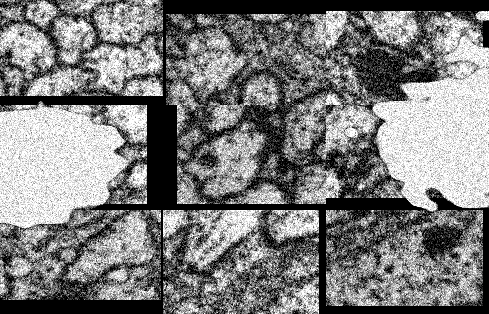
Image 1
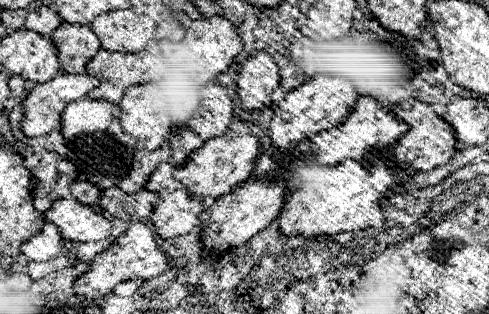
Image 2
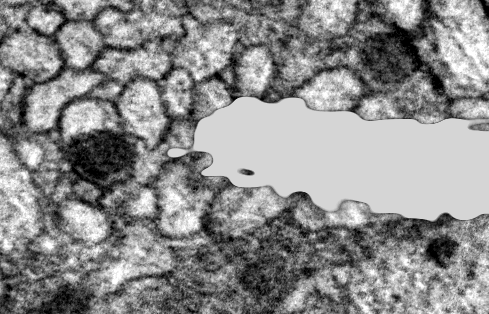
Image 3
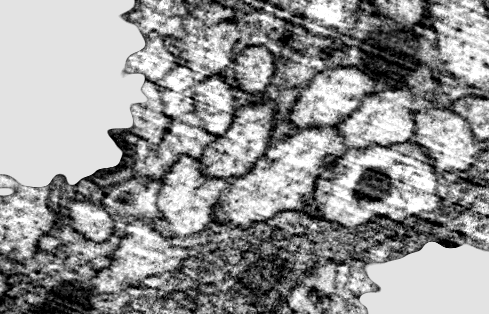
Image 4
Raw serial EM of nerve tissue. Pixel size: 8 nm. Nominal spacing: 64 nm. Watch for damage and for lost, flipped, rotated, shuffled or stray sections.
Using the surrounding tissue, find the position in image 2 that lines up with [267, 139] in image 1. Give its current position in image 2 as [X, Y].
[253, 145]

